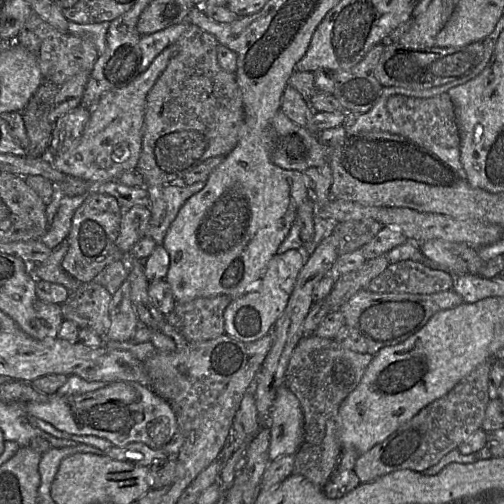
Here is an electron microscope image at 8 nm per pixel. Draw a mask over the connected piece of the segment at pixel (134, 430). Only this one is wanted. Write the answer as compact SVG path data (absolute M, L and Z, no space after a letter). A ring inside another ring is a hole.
M118 381L84 394L45 396L41 402L24 405L29 416L42 419L56 429L74 435L93 435L110 441L114 446L140 442L161 449L170 442L179 426L170 404L148 386L137 382Z

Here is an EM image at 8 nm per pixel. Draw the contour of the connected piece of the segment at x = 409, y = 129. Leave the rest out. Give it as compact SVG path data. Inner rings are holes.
M448 92L426 99L393 95L387 100L387 109L393 121L402 130L403 136L419 145L437 144L442 147L459 147L459 130L455 119L454 105Z

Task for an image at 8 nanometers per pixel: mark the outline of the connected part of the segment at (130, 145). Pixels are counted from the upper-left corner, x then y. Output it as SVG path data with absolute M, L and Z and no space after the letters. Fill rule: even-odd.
M174 43L127 86L106 93L91 111L90 120L77 146L64 154L48 157L52 166L65 175L81 178L94 185L118 181L123 173L135 170L142 151L147 95L176 52L177 45Z

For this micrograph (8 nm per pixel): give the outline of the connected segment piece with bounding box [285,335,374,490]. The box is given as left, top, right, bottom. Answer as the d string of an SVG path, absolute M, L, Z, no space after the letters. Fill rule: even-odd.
M312 335L299 341L289 361L285 385L298 398L304 414L304 438L295 454L293 473L305 477L322 490L341 451L340 405L358 386L373 357L345 349L334 339Z

